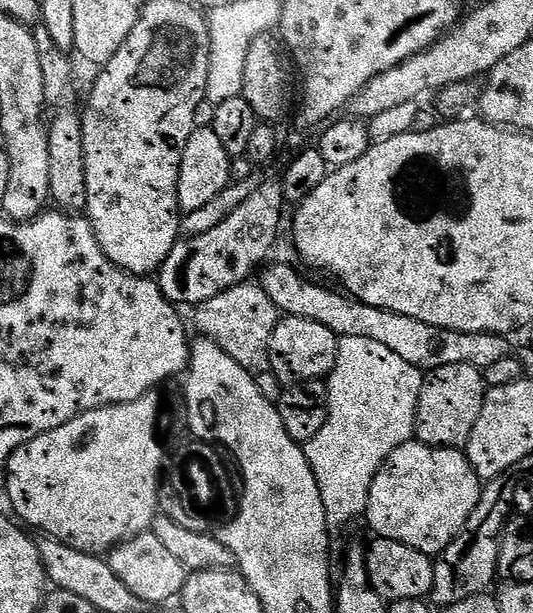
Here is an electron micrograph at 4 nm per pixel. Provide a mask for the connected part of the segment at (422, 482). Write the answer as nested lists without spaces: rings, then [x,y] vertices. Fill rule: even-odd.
[[[419,440],[402,444],[380,466],[368,493],[364,518],[376,538],[398,540],[406,548],[414,548],[429,556],[440,556],[449,544],[466,528],[471,514],[478,507],[482,480],[474,472],[463,449],[447,450],[445,446],[426,446]]]

